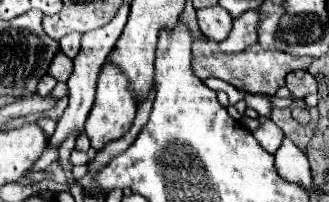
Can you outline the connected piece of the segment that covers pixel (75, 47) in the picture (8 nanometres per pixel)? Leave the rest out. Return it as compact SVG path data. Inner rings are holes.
M70 33L64 39L60 39L60 49L70 59L74 59L78 55L78 51L80 51L80 37L82 37L80 33Z

